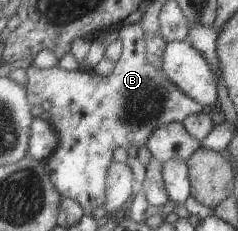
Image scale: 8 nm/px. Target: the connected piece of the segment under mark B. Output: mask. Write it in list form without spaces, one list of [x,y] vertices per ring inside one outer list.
[[[140,23],[122,26],[120,41],[121,53],[114,63],[112,72],[101,77],[90,68],[65,71],[58,66],[38,68],[29,65],[26,68],[26,94],[29,101],[43,102],[49,113],[49,121],[57,134],[57,145],[52,154],[45,158],[44,164],[53,187],[61,197],[74,200],[80,205],[84,215],[91,215],[95,208],[102,208],[106,202],[105,174],[116,146],[127,148],[132,143],[136,147],[144,145],[152,130],[171,122],[180,123],[189,114],[204,111],[204,107],[185,94],[182,94],[160,69],[155,69],[145,57],[145,42]]]

